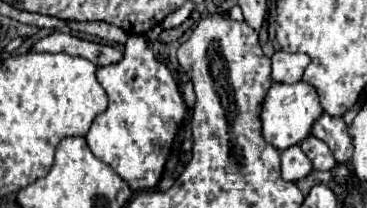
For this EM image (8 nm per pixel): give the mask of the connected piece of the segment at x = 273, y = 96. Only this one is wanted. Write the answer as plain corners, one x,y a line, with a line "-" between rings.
298,81
294,85
276,83
272,87
272,91
268,91
262,113
260,113
262,135
270,145
284,151
292,145
300,145
302,141
306,141
312,135
312,125
316,123
316,119
322,113
324,113
324,109
320,105
318,91
310,83
306,83
306,81

